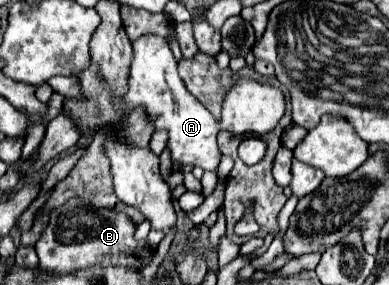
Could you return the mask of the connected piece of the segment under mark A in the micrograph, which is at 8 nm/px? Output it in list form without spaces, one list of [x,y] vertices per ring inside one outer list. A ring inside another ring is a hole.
[[[148,34],[148,36],[140,36],[136,40],[134,46],[134,60],[132,60],[132,68],[130,68],[130,80],[128,80],[128,94],[122,98],[122,104],[120,108],[124,110],[134,110],[136,106],[144,106],[148,110],[148,116],[150,116],[150,122],[154,124],[156,130],[160,128],[166,128],[170,138],[168,138],[168,148],[172,152],[172,160],[174,162],[180,162],[180,164],[192,164],[192,166],[200,166],[202,170],[212,170],[216,172],[218,170],[218,164],[220,164],[220,150],[218,150],[218,144],[216,144],[216,134],[220,132],[218,128],[218,122],[214,120],[214,116],[194,98],[190,96],[190,92],[184,88],[184,82],[180,80],[178,76],[178,70],[176,70],[176,58],[172,56],[172,50],[168,46],[168,42],[162,38],[162,36],[156,36],[156,34]]]

